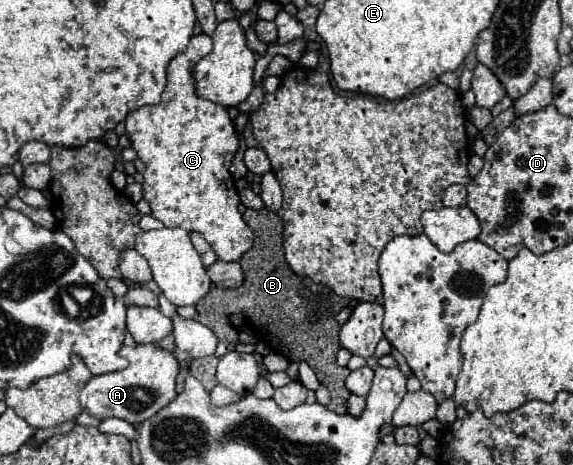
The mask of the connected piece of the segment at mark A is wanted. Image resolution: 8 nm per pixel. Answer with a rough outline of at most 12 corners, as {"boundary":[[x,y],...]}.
{"boundary":[[125,345],[127,369],[91,377],[81,407],[137,425],[177,397],[181,363]]}

